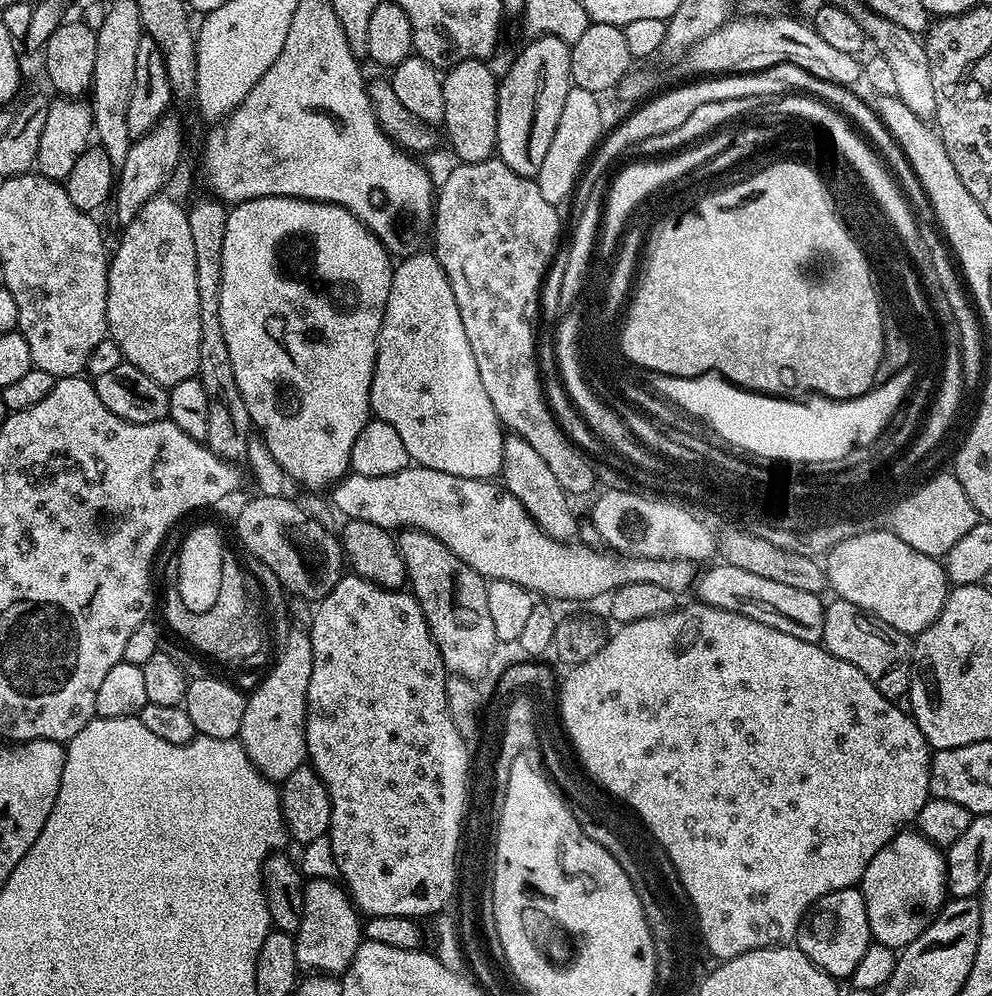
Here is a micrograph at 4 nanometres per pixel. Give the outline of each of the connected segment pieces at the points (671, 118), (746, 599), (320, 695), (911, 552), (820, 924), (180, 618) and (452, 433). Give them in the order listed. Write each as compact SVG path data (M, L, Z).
M779 64L773 68L767 68L765 72L745 72L743 74L725 74L715 78L700 78L695 82L697 84L684 84L681 88L672 88L669 92L664 92L661 96L654 97L652 101L649 99L647 102L641 103L639 107L637 107L641 107L637 110L637 112L630 113L629 116L626 117L612 133L609 131L607 135L600 140L598 147L587 161L586 167L583 169L582 175L579 177L579 187L594 187L595 184L599 182L600 175L602 175L603 172L615 162L615 160L617 162L621 159L623 150L625 150L626 146L633 145L634 142L641 142L644 138L653 137L656 134L669 133L670 130L677 129L682 122L686 121L687 115L693 113L693 111L697 109L698 106L702 105L702 103L722 102L726 99L749 98L751 95L758 95L763 92L776 94L780 92L779 88L793 88L794 91L805 92L807 95L806 97L824 101L825 104L831 105L835 108L837 112L843 113L844 116L847 117L847 119L851 121L851 123L855 125L855 127L859 129L859 131L863 133L863 135L867 137L873 145L875 145L881 157L886 158L886 156L888 156L888 160L886 158L887 167L898 181L900 188L903 189L903 193L907 197L907 201L912 208L915 209L921 217L923 217L922 215L926 216L926 218L932 216L932 207L926 198L926 190L922 190L922 182L918 182L918 174L914 174L914 170L910 166L910 162L906 158L906 154L902 154L902 150L898 146L898 142L894 142L894 138L890 134L890 130L886 130L886 126L880 120L879 116L876 115L873 105L871 103L867 104L864 100L859 100L859 98L851 92L851 87L842 84L834 84L832 81L823 80L822 78L814 78L814 74L806 74L806 70L802 70L793 64Z
M727 562L719 563L699 573L694 585L694 592L700 595L697 596L699 603L754 618L754 622L782 630L782 634L794 634L794 638L802 638L802 642L820 644L823 641L826 604L820 601L817 593L797 590L794 586L785 586L771 578L761 578L759 574L750 574L750 570L742 570Z
M344 574L323 600L315 605L308 634L312 643L312 669L308 687L308 711L304 713L304 733L308 747L307 759L328 787L332 813L327 838L333 848L339 879L356 905L357 912L370 916L432 916L448 903L453 903L458 889L452 885L452 856L456 844L457 824L464 794L464 748L461 735L450 718L446 702L449 673L442 662L442 654L428 629L420 603L408 590L379 588L355 574Z
M869 530L838 542L827 552L822 567L827 587L833 588L839 599L854 602L854 606L910 638L919 636L936 621L950 591L943 563L914 550L914 546L906 546L892 530Z
M859 887L834 890L818 898L818 902L814 902L805 912L794 941L795 947L806 954L810 962L817 964L827 976L833 978L850 978L854 966L858 966L862 954L866 954L872 943L870 918L866 918L866 902Z
M228 550L222 558L222 587L218 589L218 602L214 602L214 606L205 612L191 612L180 601L175 586L169 587L164 596L163 623L168 623L190 647L197 648L202 655L221 660L224 664L236 664L239 660L250 659L264 644L264 620L260 617L264 612L263 607L261 587L250 577L247 567L236 561L232 550Z
M413 252L392 269L390 297L387 298L376 343L369 409L377 419L394 427L406 447L409 461L417 467L439 470L456 477L492 480L500 473L504 428L478 374L474 352L470 349L454 298L457 289L450 279L450 272L440 265L442 260L439 255L429 252Z

